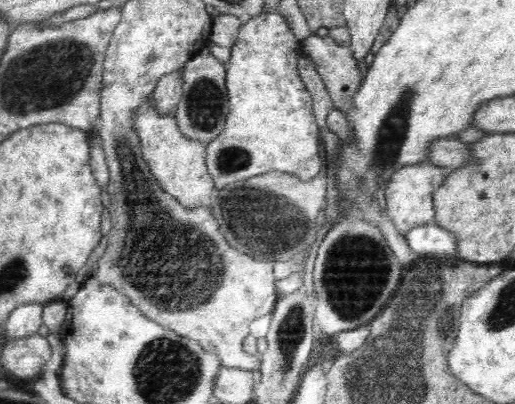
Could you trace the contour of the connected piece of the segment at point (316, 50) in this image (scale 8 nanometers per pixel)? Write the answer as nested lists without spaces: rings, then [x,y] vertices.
[[[311,34],[309,37],[300,40],[304,54],[309,56],[312,63],[316,65],[316,71],[323,79],[327,92],[333,101],[333,108],[341,112],[347,113],[351,111],[351,101],[353,95],[359,90],[361,85],[362,76],[361,71],[357,68],[358,63],[354,58],[352,49],[348,46],[341,46],[337,41],[333,40],[330,36],[320,37],[317,34]]]

